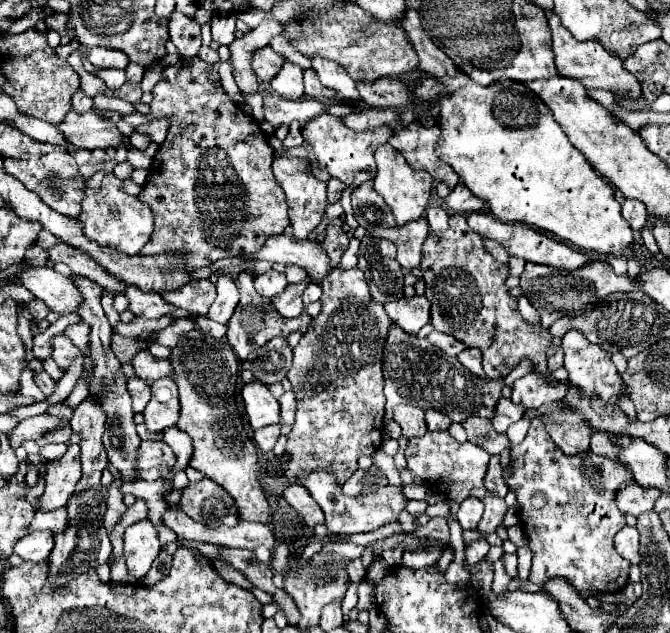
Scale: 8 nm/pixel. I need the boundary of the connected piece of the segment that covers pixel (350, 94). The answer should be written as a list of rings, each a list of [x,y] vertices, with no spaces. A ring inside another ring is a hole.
[[[312,57],[312,69],[318,73],[322,85],[334,89],[340,99],[346,99],[346,101],[356,101],[358,99],[356,83],[346,73],[346,69],[342,65],[338,65],[330,59],[324,59],[324,57]]]

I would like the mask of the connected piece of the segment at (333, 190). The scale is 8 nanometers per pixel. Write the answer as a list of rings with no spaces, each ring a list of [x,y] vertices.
[[[330,179],[328,181],[328,201],[340,201],[344,189],[346,189],[344,183],[340,183],[338,179]]]

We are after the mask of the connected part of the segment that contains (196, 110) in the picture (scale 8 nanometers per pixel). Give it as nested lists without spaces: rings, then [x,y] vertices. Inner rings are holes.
[[[200,57],[180,59],[176,65],[164,67],[162,79],[152,89],[154,99],[150,103],[150,119],[166,117],[170,127],[166,141],[152,159],[148,183],[138,195],[150,205],[156,219],[152,237],[144,245],[142,255],[184,251],[192,269],[208,267],[224,257],[254,253],[268,237],[284,233],[286,225],[290,223],[284,191],[270,171],[274,149],[268,143],[268,135],[251,115],[246,115],[238,104],[229,100],[223,87],[210,79],[208,71],[210,63],[202,61]]]

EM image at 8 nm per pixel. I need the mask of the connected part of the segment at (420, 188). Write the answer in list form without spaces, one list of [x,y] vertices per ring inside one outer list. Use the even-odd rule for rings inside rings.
[[[380,145],[374,153],[376,157],[376,177],[374,177],[374,189],[386,199],[388,207],[392,209],[394,217],[396,217],[396,227],[402,227],[408,221],[420,219],[428,207],[428,199],[430,199],[430,191],[432,191],[432,177],[426,171],[414,171],[406,159],[402,157],[402,153],[398,149],[394,149],[392,145]]]

